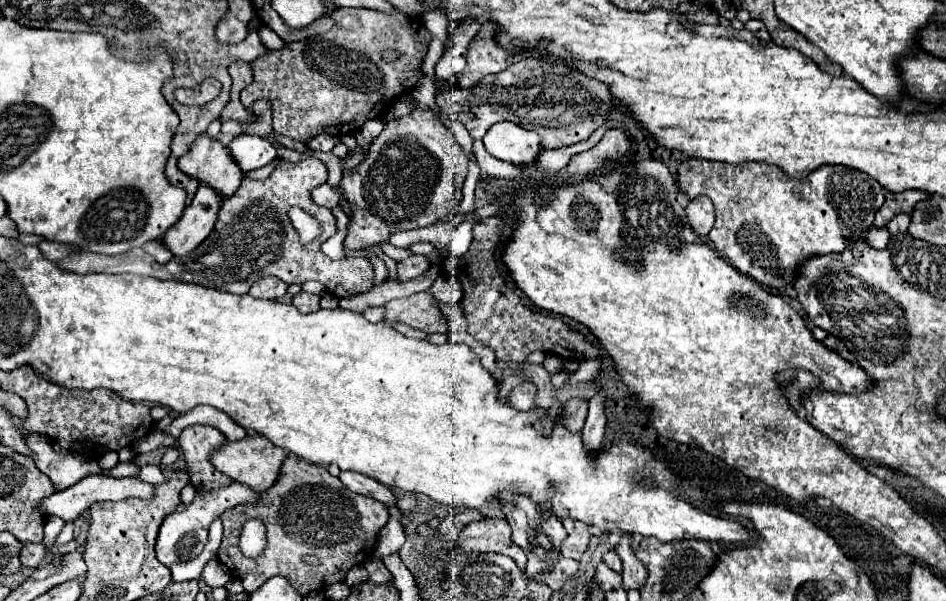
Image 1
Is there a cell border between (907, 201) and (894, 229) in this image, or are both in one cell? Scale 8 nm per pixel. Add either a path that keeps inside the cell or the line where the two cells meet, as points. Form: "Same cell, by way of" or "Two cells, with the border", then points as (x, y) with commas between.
Two cells, with the border (887, 227), (887, 224), (893, 218), (895, 218), (895, 216), (898, 216), (899, 214), (911, 215)

